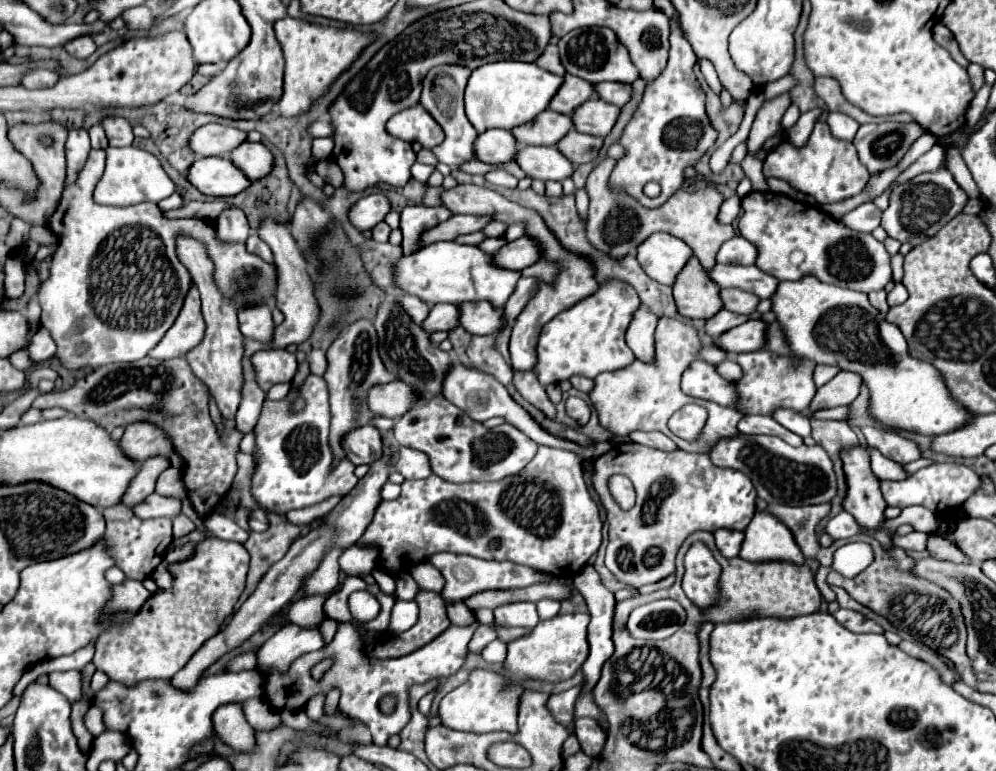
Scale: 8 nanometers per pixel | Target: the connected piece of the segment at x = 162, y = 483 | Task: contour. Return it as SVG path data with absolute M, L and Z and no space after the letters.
M166 468L158 482L156 482L156 492L160 496L166 496L166 498L180 498L180 502L186 498L186 488L184 488L184 482L182 482L182 470L180 468Z

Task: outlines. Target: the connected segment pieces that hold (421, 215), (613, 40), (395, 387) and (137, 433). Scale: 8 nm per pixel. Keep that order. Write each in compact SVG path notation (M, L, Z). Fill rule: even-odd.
M406 206L400 214L400 230L404 234L404 240L402 240L402 250L404 254L410 254L416 250L416 242L418 242L418 236L448 220L452 216L452 212L444 206L436 206L436 208L428 208L428 206Z
M576 28L560 38L558 52L560 52L560 62L568 74L584 78L592 84L604 80L632 84L638 78L638 70L630 62L626 48L618 42L616 34L610 28Z
M388 382L368 390L368 408L376 416L400 418L416 404L414 390L404 382Z
M136 422L126 426L118 446L122 454L136 464L142 464L144 460L154 456L162 456L166 460L170 460L172 456L170 438L150 422Z

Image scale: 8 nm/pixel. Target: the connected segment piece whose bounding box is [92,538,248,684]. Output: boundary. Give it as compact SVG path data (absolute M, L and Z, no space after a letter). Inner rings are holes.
M206 538L194 546L190 558L168 564L168 572L172 574L170 590L156 590L132 618L124 622L114 622L96 640L96 654L92 662L96 670L102 670L110 680L134 684L146 678L172 678L176 672L180 672L194 656L194 652L208 638L220 632L222 622L232 614L234 604L244 592L244 578L248 574L248 552L238 542Z

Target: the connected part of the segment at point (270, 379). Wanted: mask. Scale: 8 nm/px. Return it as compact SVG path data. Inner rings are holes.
M260 350L252 358L256 384L268 392L270 386L280 382L292 382L292 376L298 370L296 356L286 350Z

